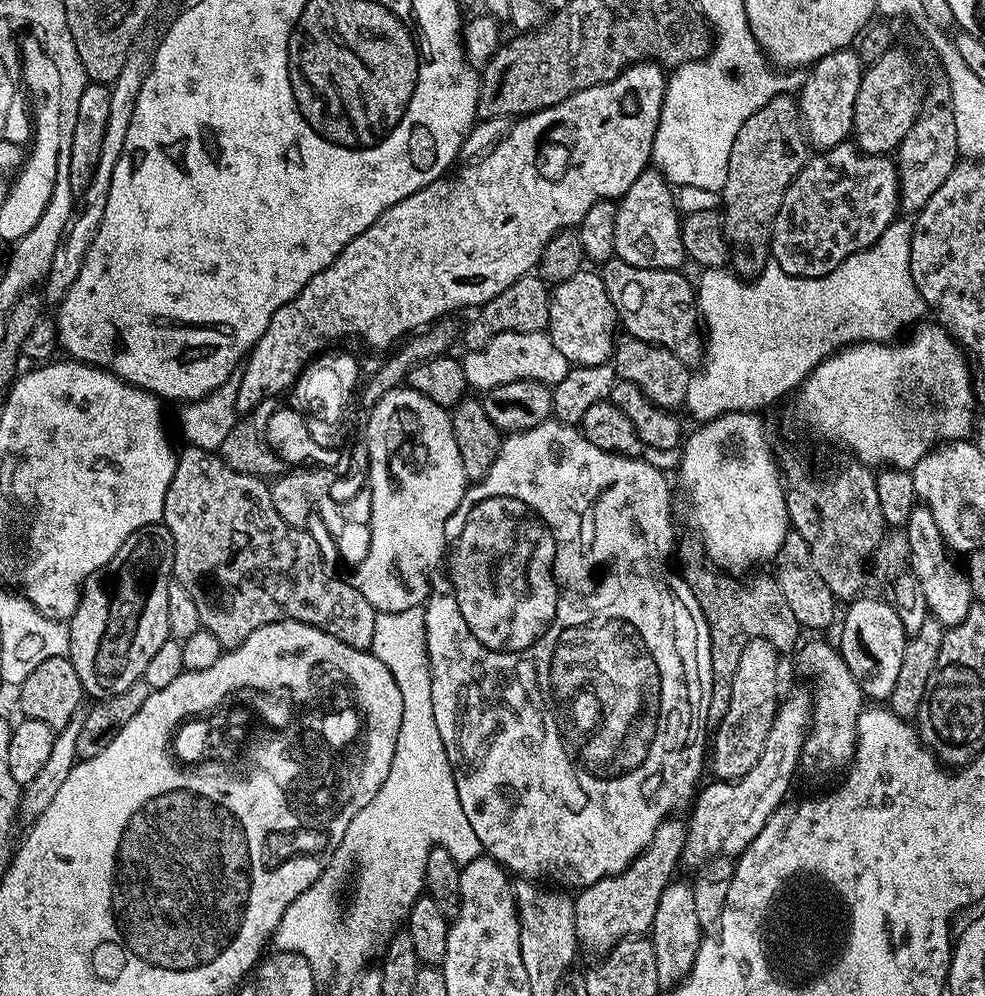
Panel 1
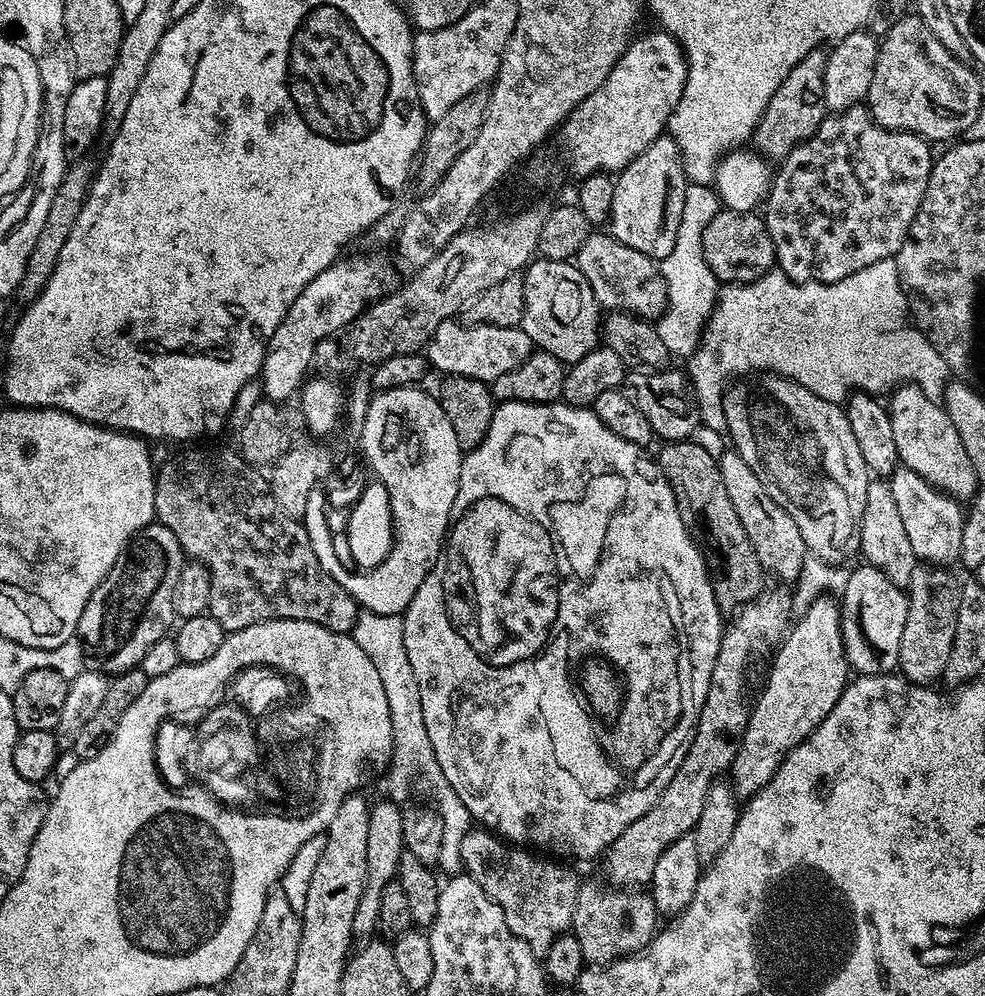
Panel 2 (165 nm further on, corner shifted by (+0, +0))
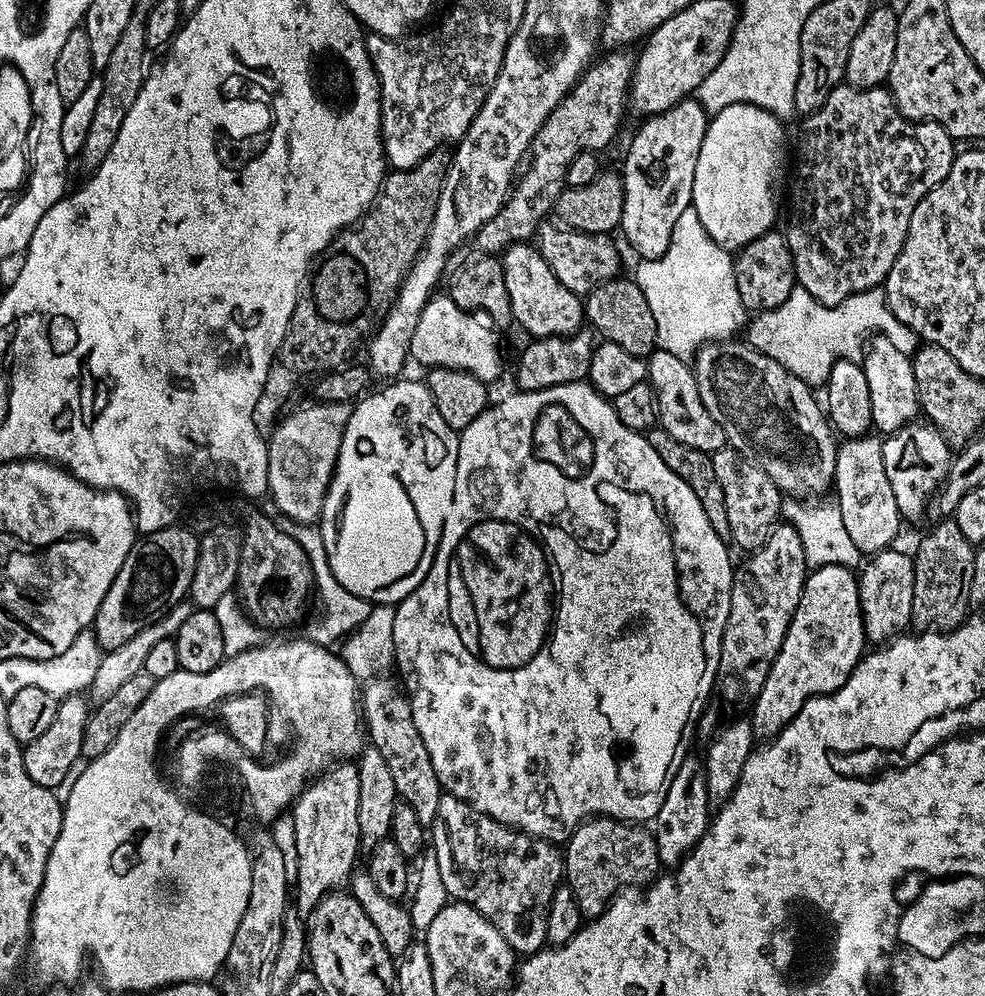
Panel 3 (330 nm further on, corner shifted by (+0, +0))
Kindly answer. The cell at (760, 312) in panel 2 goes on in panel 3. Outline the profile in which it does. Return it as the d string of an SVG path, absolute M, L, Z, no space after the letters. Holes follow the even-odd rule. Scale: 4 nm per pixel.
M795 287L780 306L765 312L757 312L747 325L747 343L762 354L774 358L787 372L794 373L810 386L827 385L828 375L836 360L861 359L866 341L873 334L883 334L901 346L914 340L913 333L894 318L884 299L883 287L871 288L854 294L840 304L819 304L802 287Z

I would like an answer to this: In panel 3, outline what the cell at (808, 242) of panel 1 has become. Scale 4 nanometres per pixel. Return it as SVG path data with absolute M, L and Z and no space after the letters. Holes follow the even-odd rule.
M847 82L841 83L833 88L817 112L805 115L803 120L800 141L796 144L796 177L792 180L792 197L788 200L788 221L782 225L782 231L794 262L797 285L806 289L819 304L834 306L854 294L883 285L885 278L890 274L890 266L894 266L894 258L898 258L902 250L902 242L906 242L906 230L910 226L910 214L914 214L914 206L918 206L918 202L922 202L927 192L934 190L934 186L938 186L946 178L946 174L950 174L950 166L954 159L954 141L952 135L933 120L907 120L897 110L896 103L892 101L892 93L884 86L853 88Z

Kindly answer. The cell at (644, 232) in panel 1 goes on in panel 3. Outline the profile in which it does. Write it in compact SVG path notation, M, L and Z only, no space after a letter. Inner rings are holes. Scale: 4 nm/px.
M680 100L665 112L647 117L628 144L622 169L624 197L618 228L620 232L624 231L629 246L641 261L658 259L666 254L682 210L691 205L694 166L698 166L698 150L709 119L709 113L699 100Z

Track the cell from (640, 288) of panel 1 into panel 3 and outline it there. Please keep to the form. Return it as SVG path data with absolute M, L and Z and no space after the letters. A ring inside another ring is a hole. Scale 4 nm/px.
M545 222L536 230L534 247L546 260L546 266L550 266L550 270L554 272L558 282L562 282L562 286L566 286L566 290L584 298L598 285L605 284L607 280L617 279L621 275L620 252L611 239L613 237L608 234L575 232L561 227L556 222Z

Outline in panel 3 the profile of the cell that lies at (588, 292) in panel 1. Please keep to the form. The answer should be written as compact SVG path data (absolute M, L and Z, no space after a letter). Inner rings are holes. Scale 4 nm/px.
M528 242L511 244L502 253L502 263L513 321L517 325L520 323L529 332L529 337L571 336L573 332L581 331L586 320L581 297L558 282L537 248Z

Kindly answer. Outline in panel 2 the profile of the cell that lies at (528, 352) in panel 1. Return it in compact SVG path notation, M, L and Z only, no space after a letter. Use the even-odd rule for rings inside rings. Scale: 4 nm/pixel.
M455 319L444 320L442 326L426 345L426 359L433 369L444 372L445 377L461 376L491 382L502 378L508 370L517 368L527 356L532 355L534 345L523 327L499 328L489 324L465 326Z

